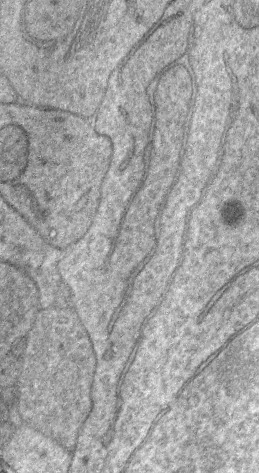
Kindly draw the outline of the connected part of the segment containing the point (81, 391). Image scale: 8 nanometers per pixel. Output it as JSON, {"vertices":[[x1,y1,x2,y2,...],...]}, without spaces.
{"vertices":[[40,308,27,336,17,380,18,409,27,423,73,452,91,408,96,356,86,329,73,308]]}

